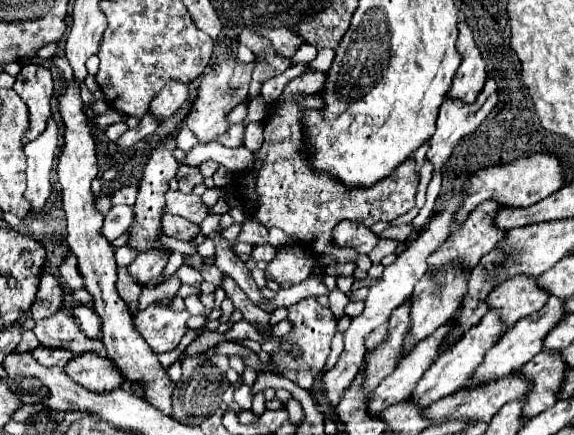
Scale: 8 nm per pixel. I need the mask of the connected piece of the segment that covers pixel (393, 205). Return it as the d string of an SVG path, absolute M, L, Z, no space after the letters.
M319 94L305 96L301 104L283 102L271 104L265 112L265 140L255 158L263 160L263 168L255 176L255 192L259 196L259 206L253 212L257 222L265 228L281 228L285 234L295 236L309 248L315 256L331 254L337 262L355 262L357 252L347 248L335 248L331 242L333 228L343 222L359 222L363 226L371 226L379 220L395 220L409 212L415 206L415 192L419 184L419 176L415 172L413 158L405 160L389 178L377 182L371 188L347 190L339 180L329 178L329 174L313 172L305 150L307 142L301 128L301 110L305 108L321 108L323 100Z

